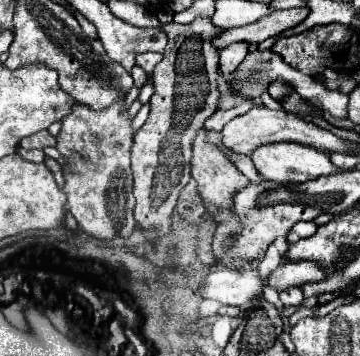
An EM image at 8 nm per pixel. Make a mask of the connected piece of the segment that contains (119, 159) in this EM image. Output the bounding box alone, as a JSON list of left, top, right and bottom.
[57,98,135,240]

